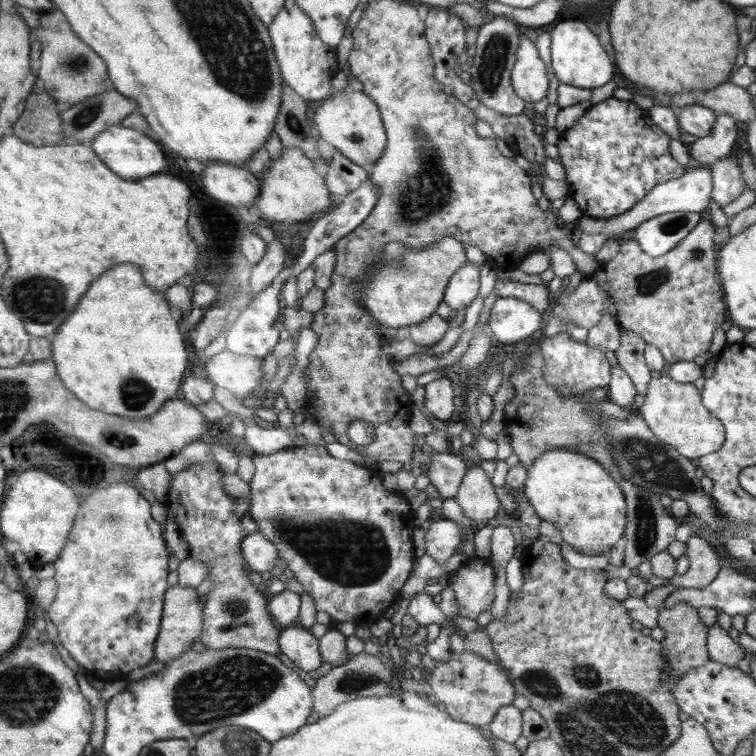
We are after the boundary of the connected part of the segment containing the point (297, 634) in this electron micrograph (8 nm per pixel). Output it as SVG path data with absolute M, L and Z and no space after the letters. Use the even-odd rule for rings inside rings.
M294 625L282 628L279 646L282 654L310 675L316 673L323 664L323 656L318 650L319 640L305 627Z

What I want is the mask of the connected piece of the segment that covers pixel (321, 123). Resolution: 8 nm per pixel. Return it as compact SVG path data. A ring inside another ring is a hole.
M347 86L323 98L314 110L310 110L310 115L320 138L354 164L360 167L375 165L382 157L387 144L384 124L378 105L363 91Z

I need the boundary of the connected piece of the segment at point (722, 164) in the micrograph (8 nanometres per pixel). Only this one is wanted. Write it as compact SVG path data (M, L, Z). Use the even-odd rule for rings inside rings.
M728 157L710 165L712 178L712 200L720 207L732 203L746 188L738 159Z

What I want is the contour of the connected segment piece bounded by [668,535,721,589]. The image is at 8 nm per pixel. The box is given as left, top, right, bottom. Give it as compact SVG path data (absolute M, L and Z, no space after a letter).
M691 535L686 542L686 556L689 560L689 568L685 574L674 575L669 584L684 588L703 589L717 577L720 572L718 553L705 539Z

